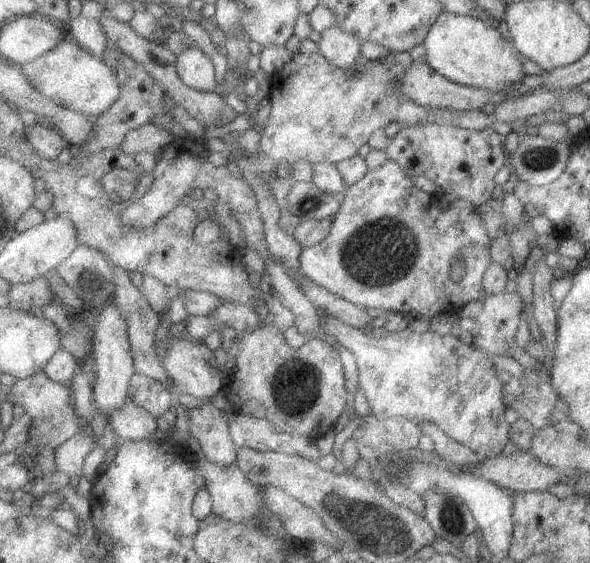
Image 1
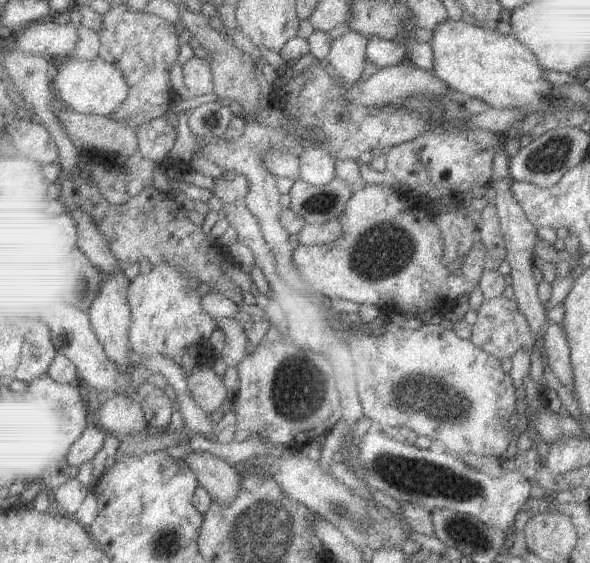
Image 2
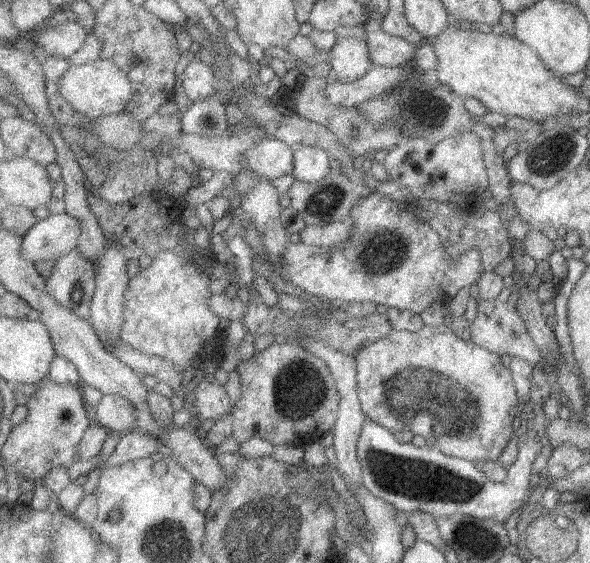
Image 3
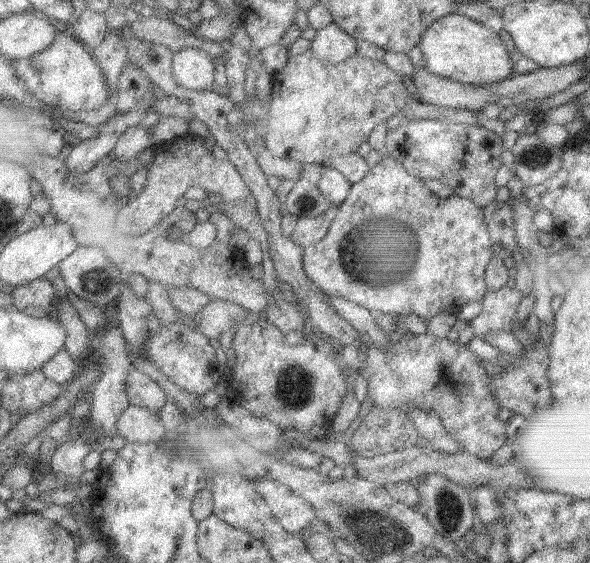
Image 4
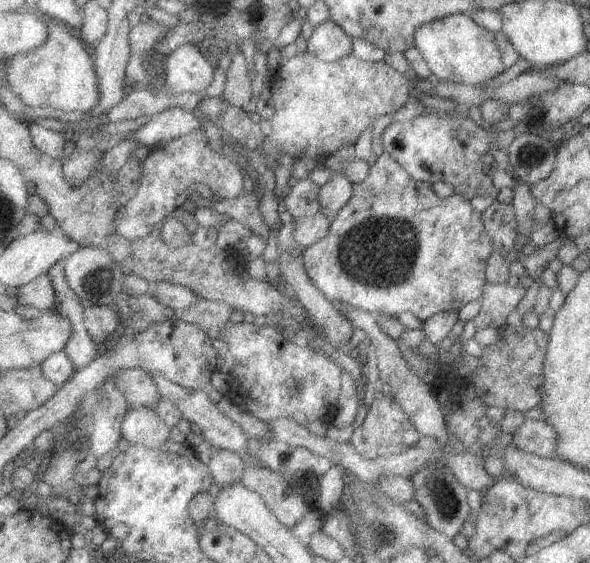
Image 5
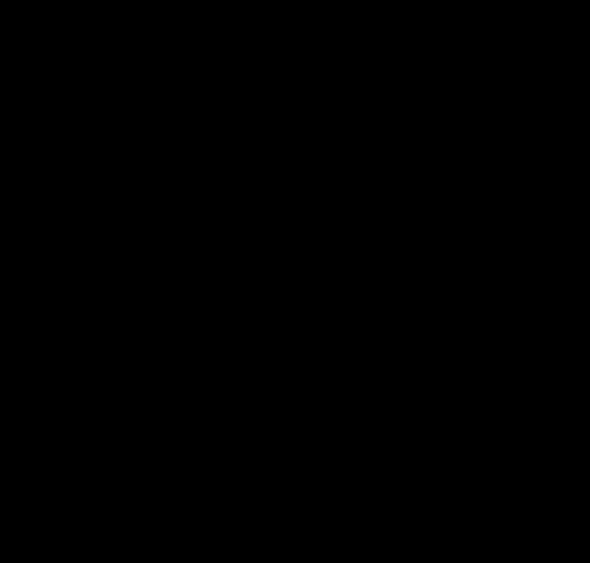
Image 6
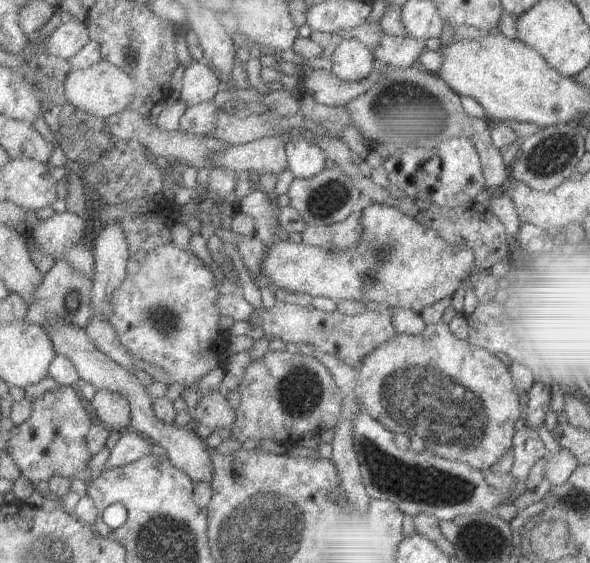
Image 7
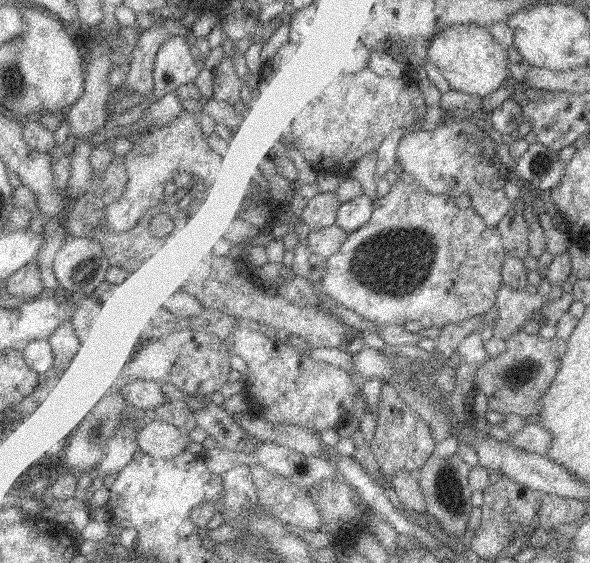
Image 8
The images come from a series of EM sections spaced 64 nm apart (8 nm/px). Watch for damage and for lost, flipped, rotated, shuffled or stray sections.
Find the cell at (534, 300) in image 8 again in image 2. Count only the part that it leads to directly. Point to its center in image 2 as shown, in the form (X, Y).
(500, 330)

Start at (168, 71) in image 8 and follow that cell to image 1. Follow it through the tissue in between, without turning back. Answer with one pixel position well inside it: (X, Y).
(196, 69)

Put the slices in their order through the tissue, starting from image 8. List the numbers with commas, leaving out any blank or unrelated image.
8, 5, 4, 1, 2, 3, 7

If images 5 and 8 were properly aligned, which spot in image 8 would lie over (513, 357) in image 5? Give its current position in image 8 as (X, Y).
(529, 368)

